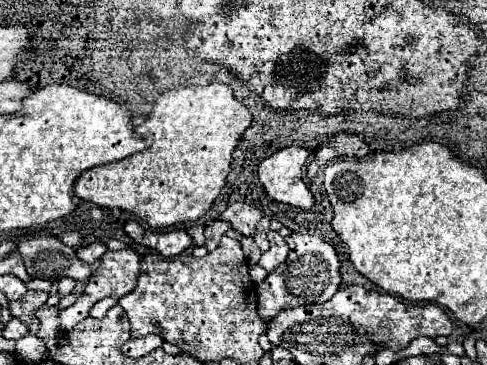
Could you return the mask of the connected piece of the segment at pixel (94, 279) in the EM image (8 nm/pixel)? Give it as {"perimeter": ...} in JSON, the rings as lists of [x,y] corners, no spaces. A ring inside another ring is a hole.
{"perimeter":[[[117,250],[117,252],[107,252],[103,258],[101,258],[101,264],[99,268],[93,272],[93,276],[89,278],[85,290],[79,294],[77,302],[73,306],[69,306],[67,310],[61,310],[59,312],[59,328],[61,328],[61,340],[63,340],[63,334],[67,330],[71,330],[79,320],[87,318],[91,306],[103,298],[121,298],[125,294],[129,294],[135,284],[137,284],[137,276],[139,276],[139,254],[135,250]]]}

